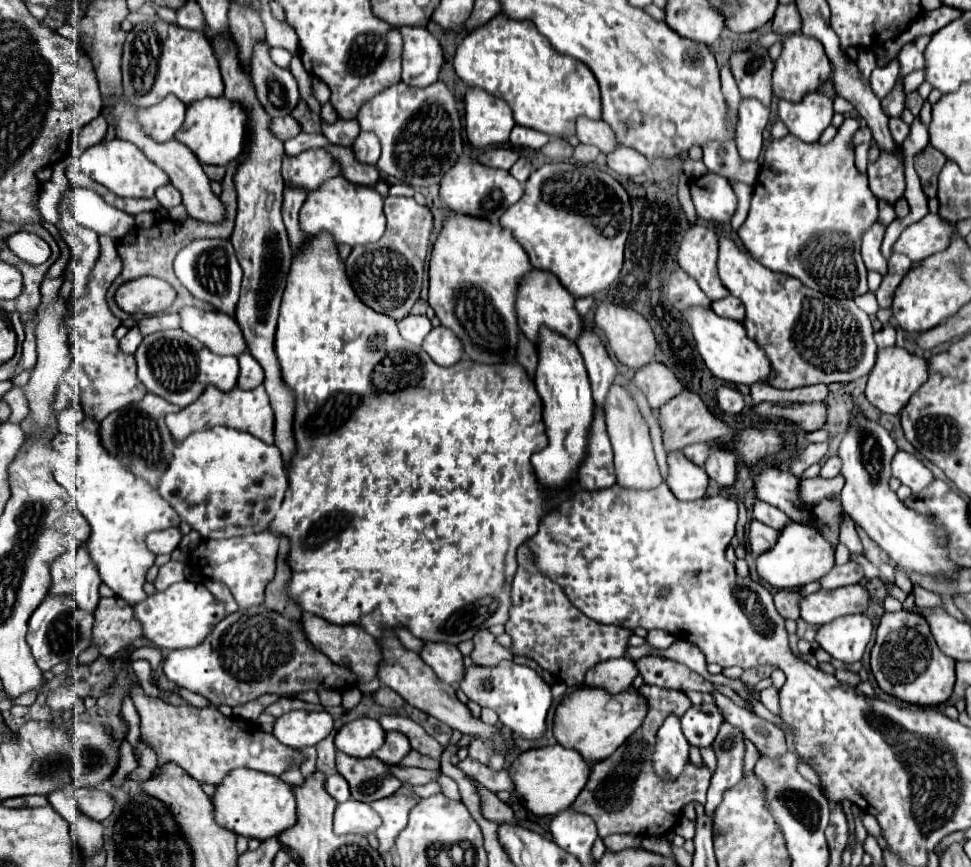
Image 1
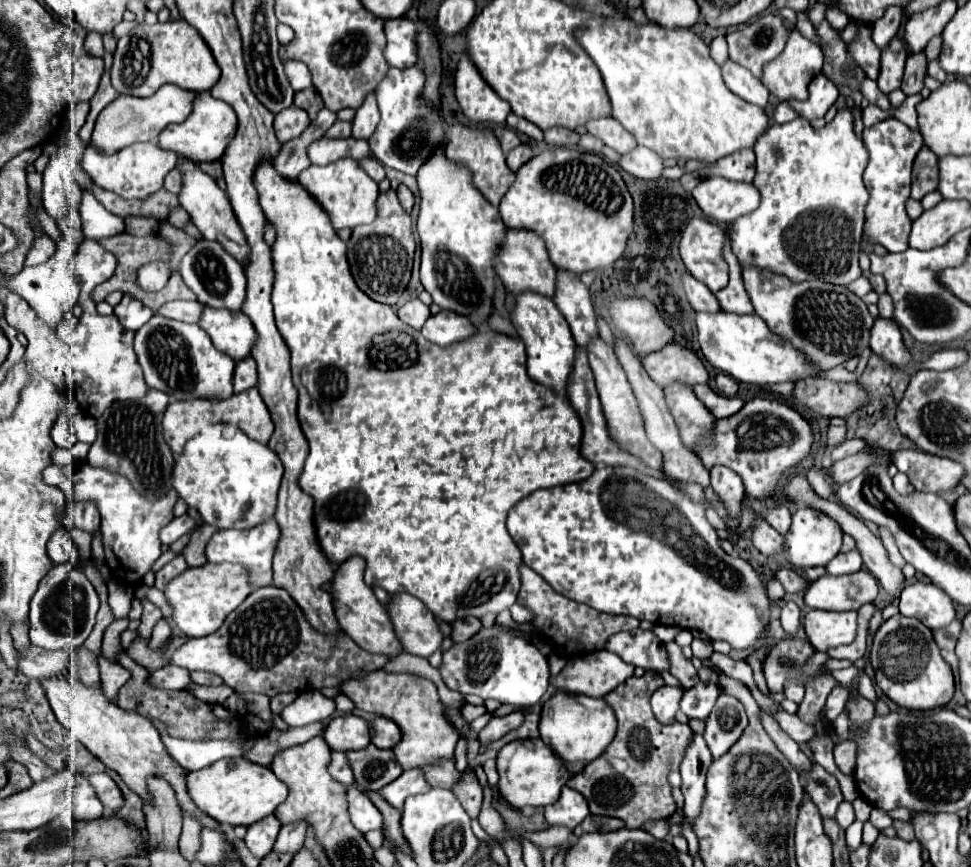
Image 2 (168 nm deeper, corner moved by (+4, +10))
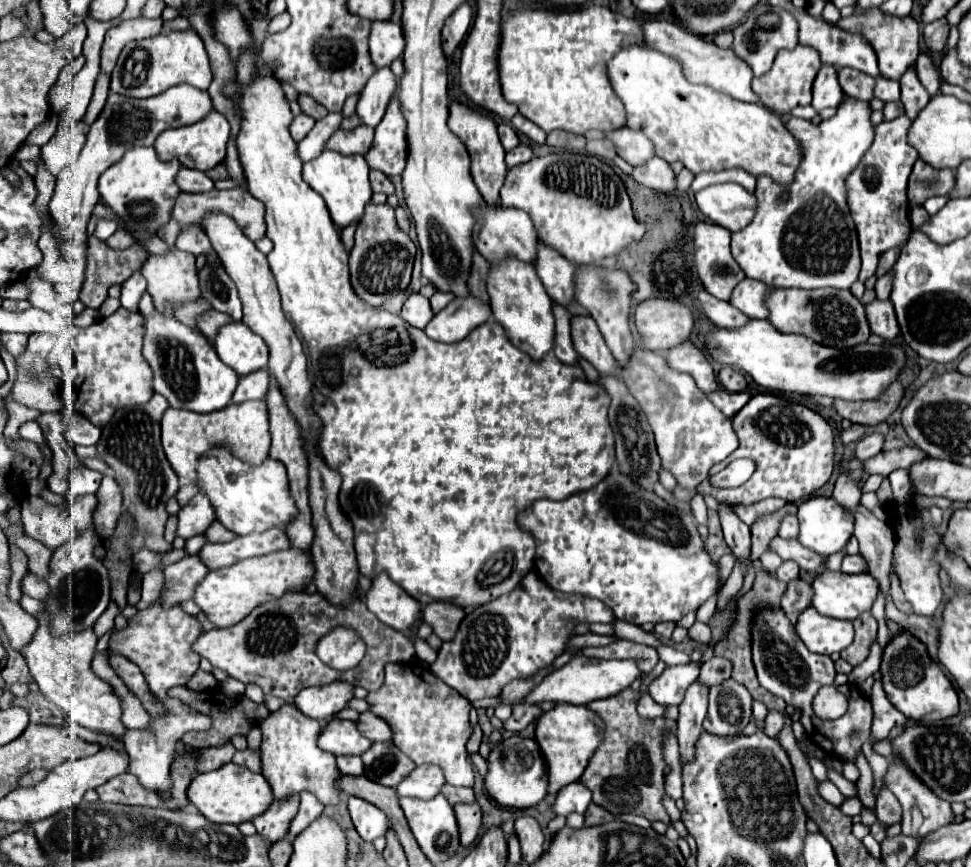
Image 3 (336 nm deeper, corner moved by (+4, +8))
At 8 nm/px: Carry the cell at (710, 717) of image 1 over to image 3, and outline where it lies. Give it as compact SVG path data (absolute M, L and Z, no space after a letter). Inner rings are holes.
M714 656L714 658L710 658L710 660L706 660L706 662L702 664L698 682L700 682L702 686L706 686L706 688L718 686L718 684L722 684L724 680L730 678L730 670L732 670L732 668L730 668L730 662L726 662L724 658Z

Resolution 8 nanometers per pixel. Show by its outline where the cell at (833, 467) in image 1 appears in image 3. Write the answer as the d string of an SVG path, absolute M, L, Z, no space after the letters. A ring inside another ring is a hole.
M870 434L870 436L866 436L866 438L862 438L862 440L856 442L854 456L856 456L858 460L866 460L866 458L870 458L870 456L876 456L876 454L882 450L882 442L884 442L882 436Z

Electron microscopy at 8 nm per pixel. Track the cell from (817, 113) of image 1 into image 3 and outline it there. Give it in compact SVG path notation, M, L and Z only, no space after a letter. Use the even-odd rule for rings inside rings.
M824 64L814 80L814 86L812 86L812 106L816 112L824 110L824 108L830 108L830 106L838 106L844 98L844 92L838 84L838 74L834 70L834 66L830 64Z

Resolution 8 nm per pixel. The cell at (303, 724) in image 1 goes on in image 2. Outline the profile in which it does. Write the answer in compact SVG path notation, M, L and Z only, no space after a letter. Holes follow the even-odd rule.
M308 690L298 694L298 698L292 704L288 704L280 716L288 726L306 726L330 718L334 710L336 704L332 698L326 698L318 690Z

